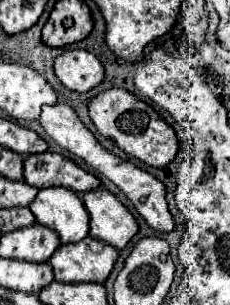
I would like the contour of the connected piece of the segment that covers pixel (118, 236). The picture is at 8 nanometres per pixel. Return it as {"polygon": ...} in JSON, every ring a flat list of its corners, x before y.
{"polygon":[[108,190,84,194,84,206,90,214,90,236,122,250,138,232,138,224,128,208]]}

